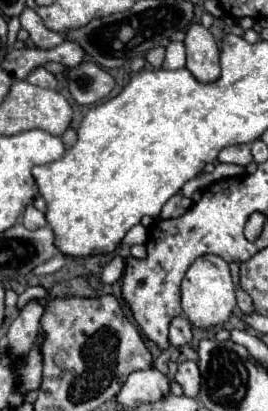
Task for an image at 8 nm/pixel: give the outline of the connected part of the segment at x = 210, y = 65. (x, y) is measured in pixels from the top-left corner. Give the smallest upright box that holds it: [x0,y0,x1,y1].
[185,24,219,82]

